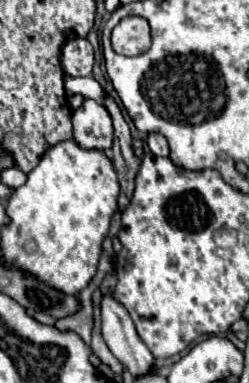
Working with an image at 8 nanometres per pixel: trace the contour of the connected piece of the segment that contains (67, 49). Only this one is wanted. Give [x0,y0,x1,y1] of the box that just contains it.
[62,38,94,76]

